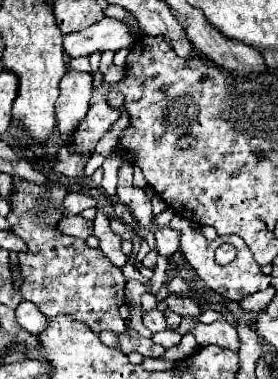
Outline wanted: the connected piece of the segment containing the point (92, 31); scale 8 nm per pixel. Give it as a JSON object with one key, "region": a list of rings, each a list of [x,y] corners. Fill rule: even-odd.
{"region":[[[101,18],[97,24],[81,32],[65,34],[63,40],[65,40],[65,52],[71,58],[77,58],[77,56],[89,56],[95,50],[115,52],[121,48],[129,48],[135,36],[127,22],[117,18]]]}

